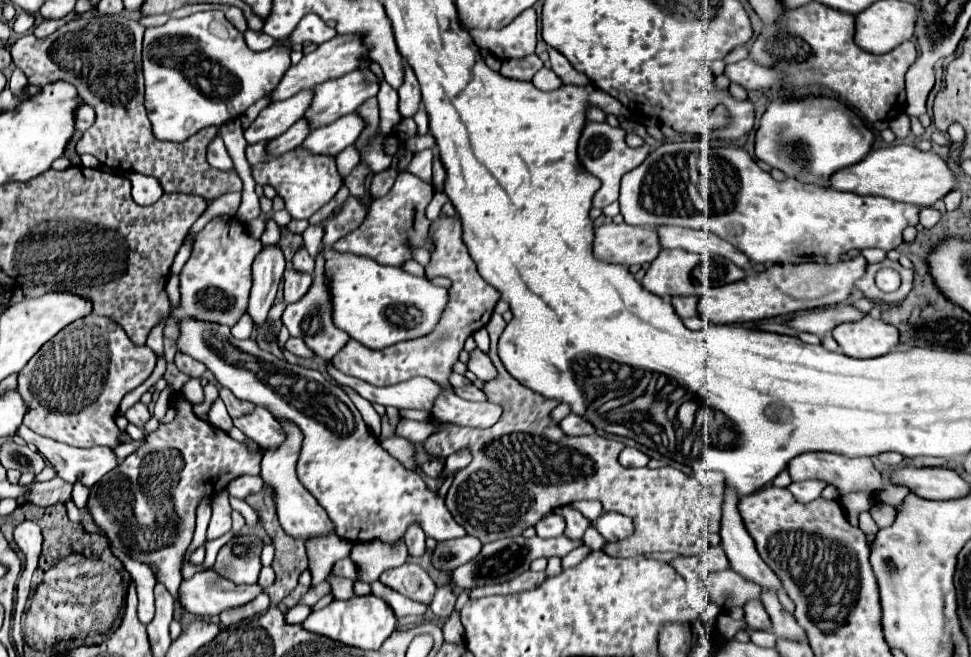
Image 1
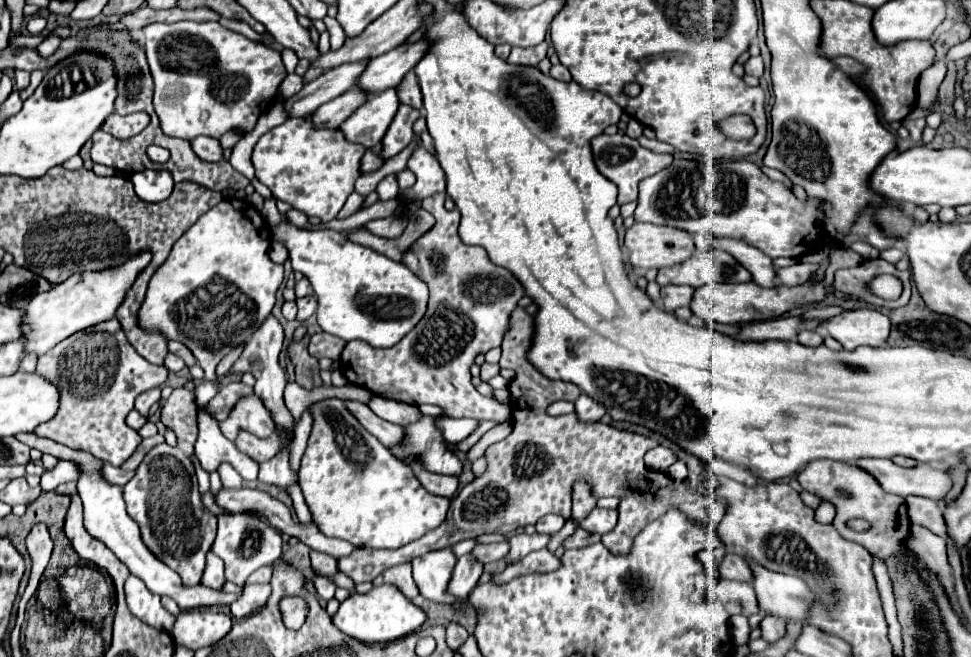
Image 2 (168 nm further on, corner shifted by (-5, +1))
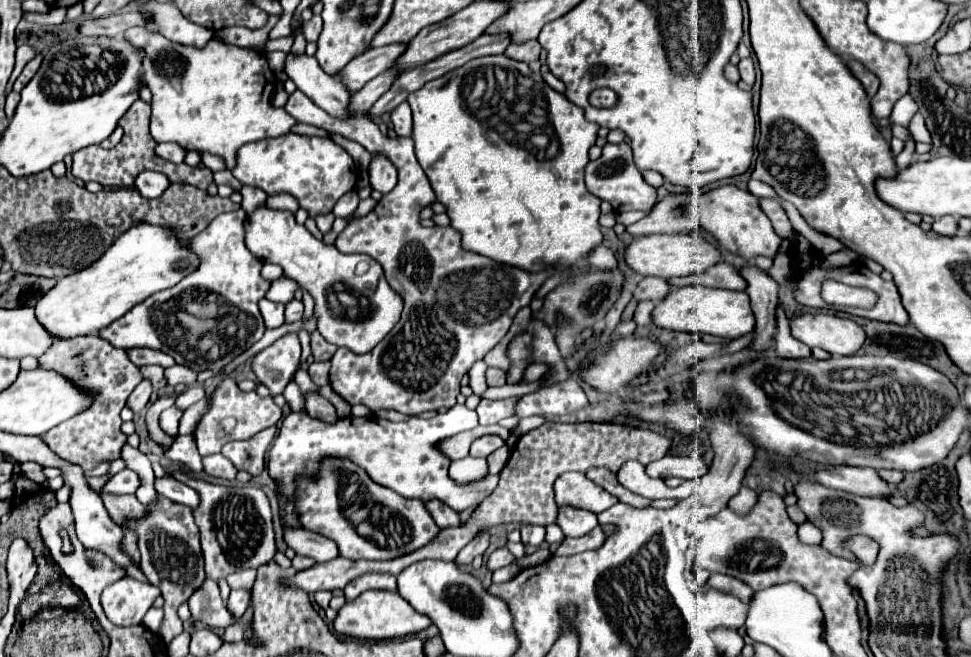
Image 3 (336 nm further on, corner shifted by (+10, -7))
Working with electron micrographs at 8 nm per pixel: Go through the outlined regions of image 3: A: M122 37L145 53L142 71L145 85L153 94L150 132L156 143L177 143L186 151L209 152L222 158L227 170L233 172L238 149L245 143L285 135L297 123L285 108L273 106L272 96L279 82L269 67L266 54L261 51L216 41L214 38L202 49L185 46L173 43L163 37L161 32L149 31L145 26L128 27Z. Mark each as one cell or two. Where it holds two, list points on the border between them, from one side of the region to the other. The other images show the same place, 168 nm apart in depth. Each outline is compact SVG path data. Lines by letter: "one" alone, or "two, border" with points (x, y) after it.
A: one

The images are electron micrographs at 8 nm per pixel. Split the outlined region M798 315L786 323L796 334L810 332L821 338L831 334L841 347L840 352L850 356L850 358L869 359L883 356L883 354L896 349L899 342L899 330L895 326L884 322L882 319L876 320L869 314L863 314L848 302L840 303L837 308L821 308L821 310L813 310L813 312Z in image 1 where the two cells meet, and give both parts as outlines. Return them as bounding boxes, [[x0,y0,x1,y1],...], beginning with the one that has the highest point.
[[786,302,864,338],[831,314,899,359]]

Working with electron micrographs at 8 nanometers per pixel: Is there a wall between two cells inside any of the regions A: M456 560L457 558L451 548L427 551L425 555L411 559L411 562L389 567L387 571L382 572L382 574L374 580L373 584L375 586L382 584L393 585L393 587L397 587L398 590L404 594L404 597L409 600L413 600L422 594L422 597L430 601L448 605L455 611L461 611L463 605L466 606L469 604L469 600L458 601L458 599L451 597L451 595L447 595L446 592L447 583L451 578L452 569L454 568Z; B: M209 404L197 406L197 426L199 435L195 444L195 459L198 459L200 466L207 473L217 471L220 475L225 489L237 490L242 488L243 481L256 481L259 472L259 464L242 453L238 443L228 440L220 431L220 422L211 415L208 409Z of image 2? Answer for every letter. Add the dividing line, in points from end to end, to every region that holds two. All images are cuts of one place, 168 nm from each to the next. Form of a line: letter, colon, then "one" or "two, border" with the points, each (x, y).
A: two, border (411, 562), (412, 576), (420, 594)
B: two, border (217, 472), (217, 469), (224, 462), (227, 462), (244, 479)

